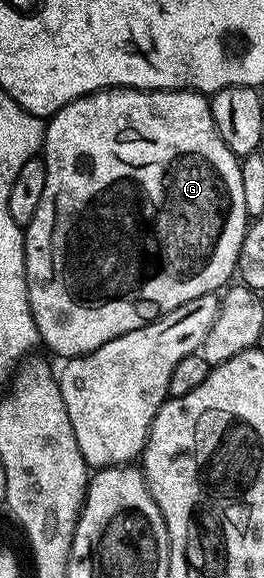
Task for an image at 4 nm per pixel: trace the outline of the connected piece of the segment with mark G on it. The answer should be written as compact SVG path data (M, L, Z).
M106 88L102 92L76 98L65 104L56 115L49 117L44 159L44 198L40 198L40 206L36 206L36 214L32 214L32 222L24 228L26 285L41 343L47 344L56 355L61 358L86 356L92 350L104 346L104 342L112 342L112 338L120 338L120 334L140 330L140 326L160 319L164 314L176 310L176 306L184 306L184 302L192 302L192 298L200 298L200 294L217 293L225 289L235 279L248 227L244 210L244 186L240 183L240 160L232 150L228 150L228 146L224 146L224 138L220 138L214 125L210 101L203 93L184 88L173 88L167 92Z

